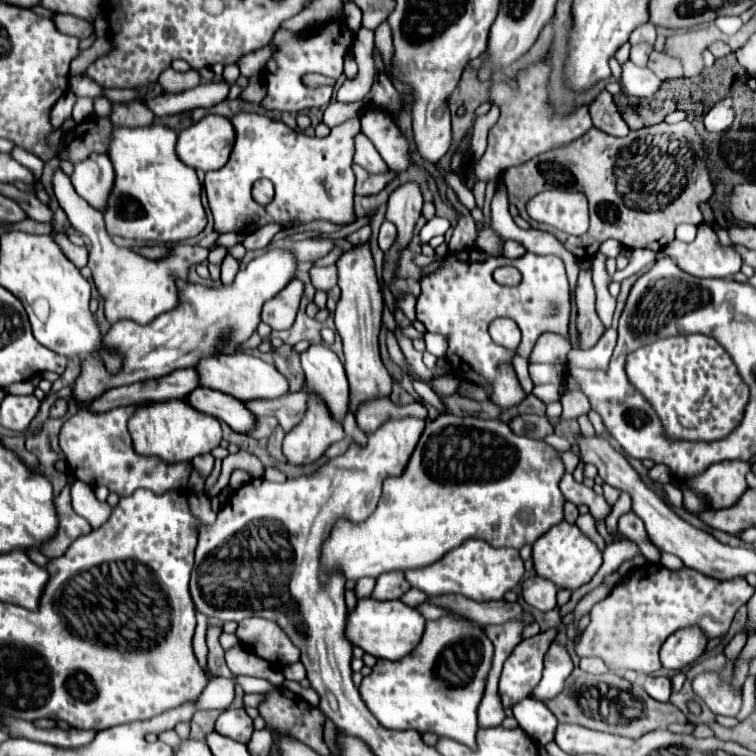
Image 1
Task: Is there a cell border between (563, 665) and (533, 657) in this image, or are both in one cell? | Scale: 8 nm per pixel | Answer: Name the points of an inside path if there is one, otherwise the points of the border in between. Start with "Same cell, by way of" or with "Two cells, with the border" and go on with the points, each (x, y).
Two cells, with the border (530, 697), (533, 688), (541, 681), (542, 671), (544, 670), (544, 657), (547, 653), (547, 650), (549, 649), (549, 646), (554, 642)

